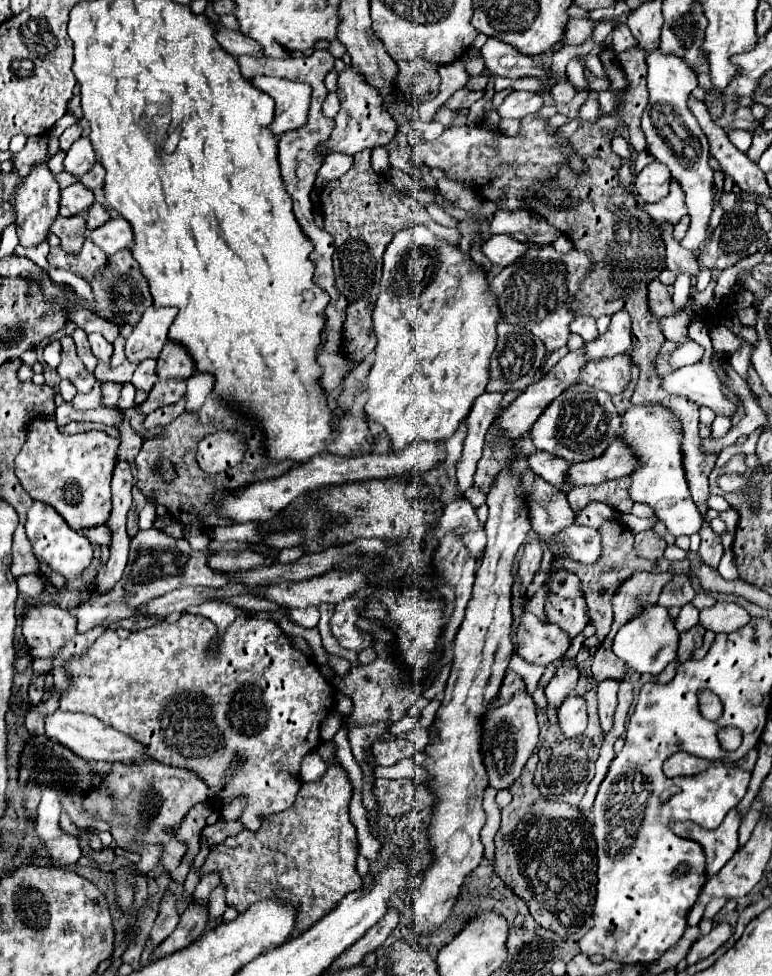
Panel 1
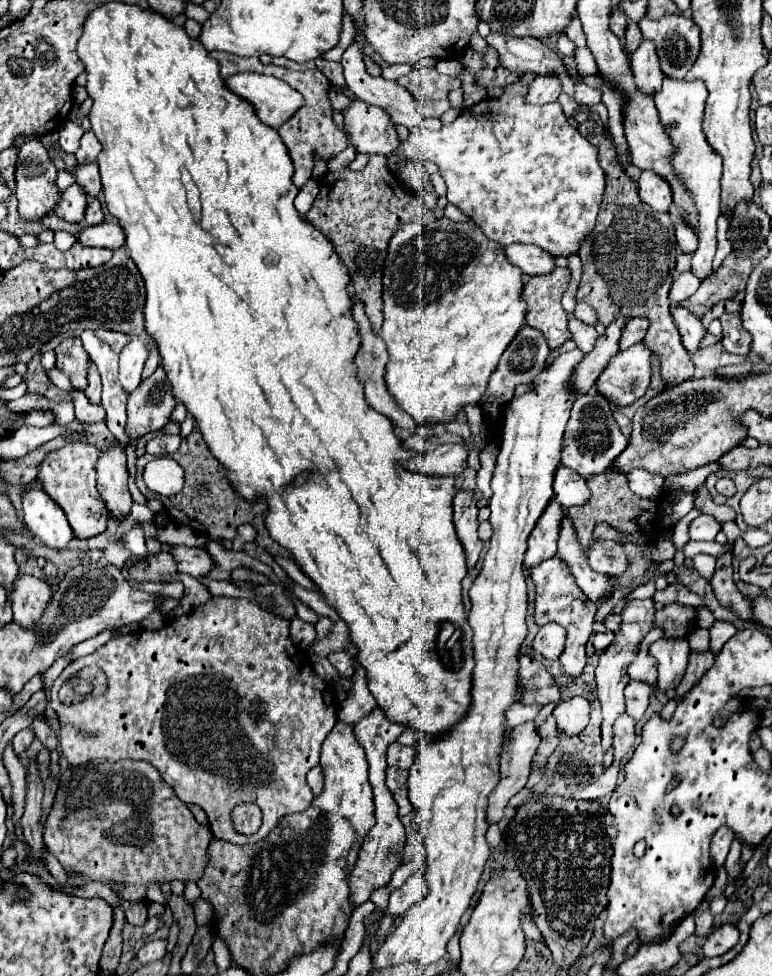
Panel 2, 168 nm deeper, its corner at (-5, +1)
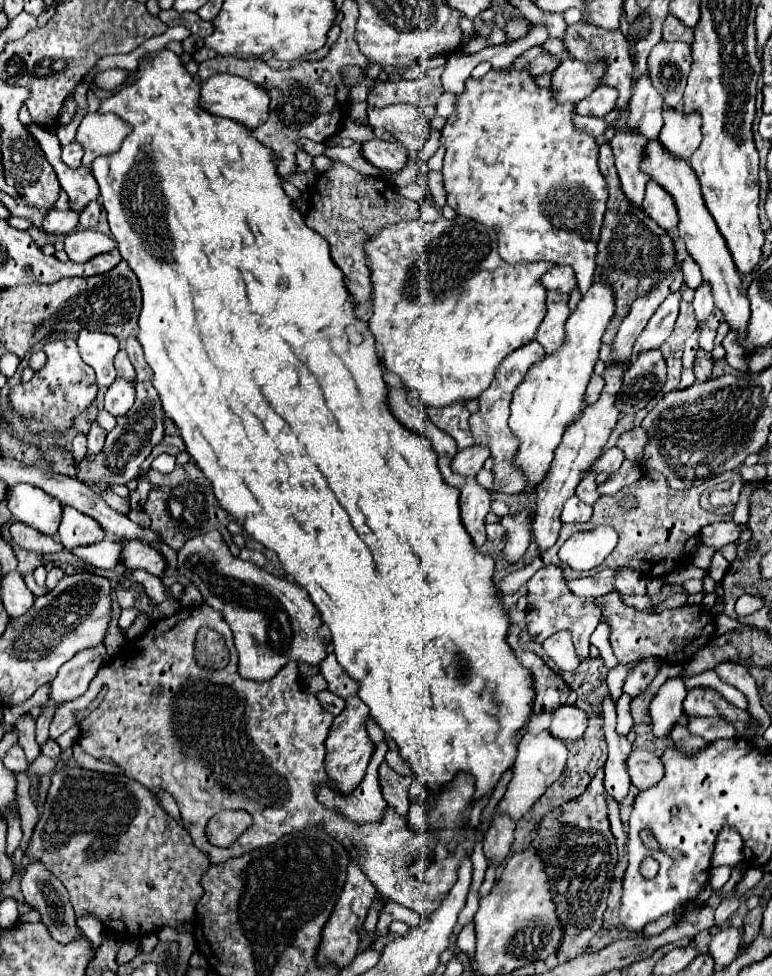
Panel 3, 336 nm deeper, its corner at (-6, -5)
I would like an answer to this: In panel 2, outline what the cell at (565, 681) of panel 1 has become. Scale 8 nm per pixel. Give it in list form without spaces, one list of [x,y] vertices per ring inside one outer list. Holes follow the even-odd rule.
[[[551,557],[531,569],[531,577],[535,581],[537,597],[535,597],[535,623],[545,625],[549,621],[555,621],[565,627],[567,631],[567,645],[565,653],[559,657],[559,663],[563,667],[563,675],[569,679],[577,679],[585,667],[585,643],[593,635],[593,617],[597,611],[597,605],[583,597],[583,591],[575,585],[575,577],[571,575],[567,563],[559,557]]]

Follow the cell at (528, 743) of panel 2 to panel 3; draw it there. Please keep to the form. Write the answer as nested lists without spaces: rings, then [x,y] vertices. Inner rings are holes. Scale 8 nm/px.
[[[498,815],[492,821],[492,829],[488,829],[484,839],[484,855],[488,861],[500,865],[508,857],[510,845],[514,841],[514,827],[516,823],[506,815]]]

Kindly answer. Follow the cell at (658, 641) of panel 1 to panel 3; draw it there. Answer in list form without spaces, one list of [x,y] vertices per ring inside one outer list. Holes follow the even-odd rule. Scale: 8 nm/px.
[[[680,677],[668,679],[656,693],[656,697],[650,703],[650,719],[652,719],[652,731],[656,737],[664,739],[670,735],[670,731],[678,725],[678,719],[684,715],[682,701],[686,695],[684,681]]]

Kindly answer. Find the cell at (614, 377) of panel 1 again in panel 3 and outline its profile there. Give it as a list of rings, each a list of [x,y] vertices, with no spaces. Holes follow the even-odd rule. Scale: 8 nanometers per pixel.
[[[660,349],[644,351],[624,373],[624,389],[618,395],[616,407],[622,413],[644,409],[666,383],[666,361]]]

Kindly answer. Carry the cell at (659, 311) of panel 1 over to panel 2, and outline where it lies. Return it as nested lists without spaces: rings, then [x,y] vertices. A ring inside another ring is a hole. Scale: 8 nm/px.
[[[673,307],[673,321],[681,333],[683,345],[689,353],[699,349],[699,341],[705,335],[705,329],[701,325],[701,321],[687,309],[687,307]]]

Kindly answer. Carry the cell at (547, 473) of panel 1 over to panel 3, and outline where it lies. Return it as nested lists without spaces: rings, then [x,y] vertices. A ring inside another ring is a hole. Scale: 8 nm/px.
[[[570,497],[562,509],[562,523],[586,523],[592,517],[592,507],[582,503],[578,497]]]

